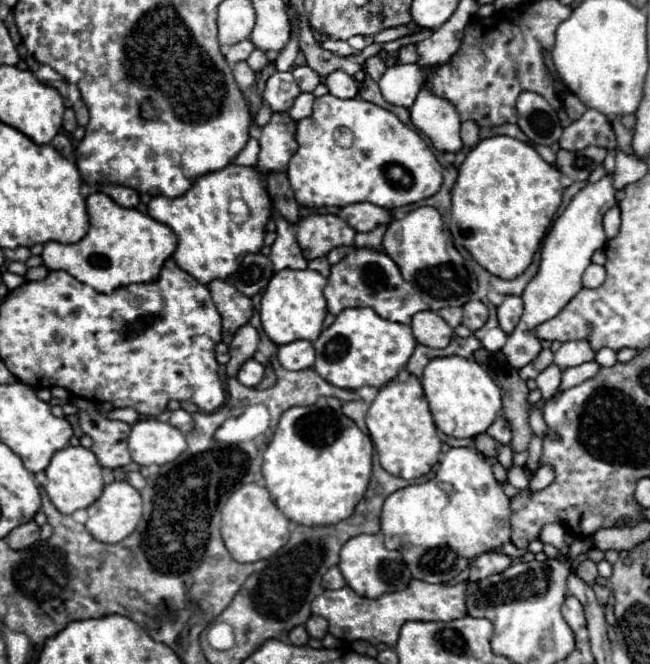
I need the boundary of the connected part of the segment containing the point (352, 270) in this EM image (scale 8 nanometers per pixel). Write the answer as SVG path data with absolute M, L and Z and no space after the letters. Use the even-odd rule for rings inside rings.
M365 247L353 249L341 263L331 267L331 275L325 287L325 299L327 309L333 317L337 317L347 307L371 307L383 319L407 325L411 323L411 317L415 313L429 309L417 287L401 277L399 267L387 253Z

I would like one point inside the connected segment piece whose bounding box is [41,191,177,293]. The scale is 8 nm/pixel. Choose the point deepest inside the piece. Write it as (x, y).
(123, 246)

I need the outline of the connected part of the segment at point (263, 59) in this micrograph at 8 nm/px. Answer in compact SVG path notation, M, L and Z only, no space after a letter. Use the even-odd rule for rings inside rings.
M255 49L255 51L249 55L249 59L247 59L247 65L249 65L253 71L261 71L263 67L267 67L267 63L269 63L267 55L265 55L263 51L259 51L259 49Z

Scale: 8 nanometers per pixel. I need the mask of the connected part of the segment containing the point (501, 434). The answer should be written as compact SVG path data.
M501 413L495 419L495 423L487 429L487 435L493 437L501 445L509 445L511 443L511 429L509 429L509 425L507 425L507 421L505 421L505 417Z

